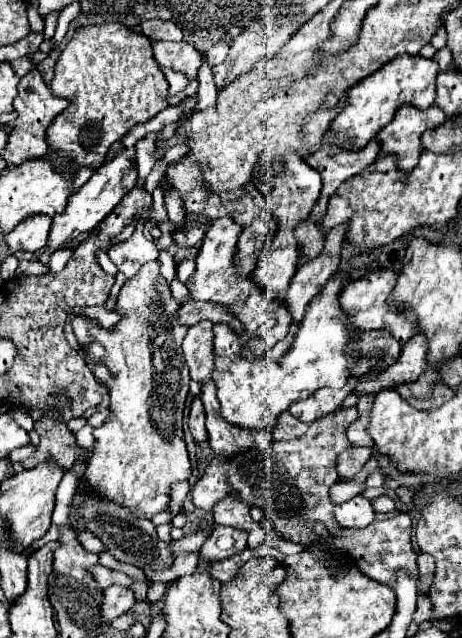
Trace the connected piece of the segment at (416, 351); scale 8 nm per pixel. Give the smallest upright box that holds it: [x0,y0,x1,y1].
[355,333,427,395]

